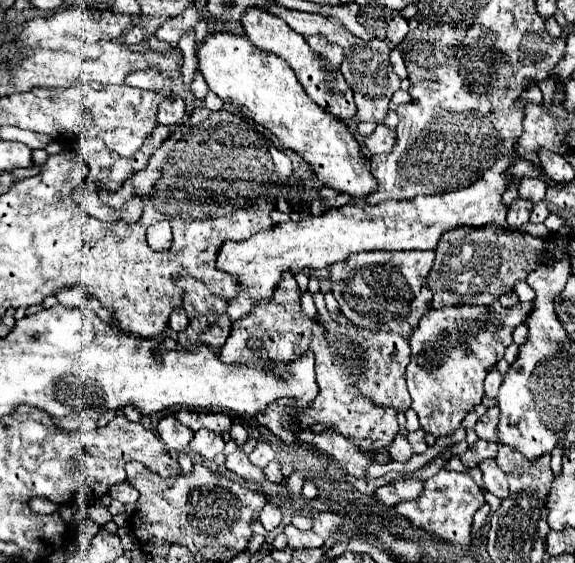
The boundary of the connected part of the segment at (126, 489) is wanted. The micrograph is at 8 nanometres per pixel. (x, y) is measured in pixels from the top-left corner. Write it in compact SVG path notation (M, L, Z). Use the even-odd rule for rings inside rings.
M128 481L114 484L109 490L109 495L123 504L133 504L139 498L138 491Z

